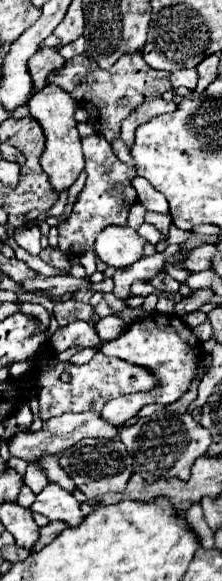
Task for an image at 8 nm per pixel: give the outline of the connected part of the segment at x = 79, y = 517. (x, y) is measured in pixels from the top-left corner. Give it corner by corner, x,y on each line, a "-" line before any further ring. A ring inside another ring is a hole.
50,482
40,494
36,494
36,500
32,502
30,510
44,514
48,520
64,520
70,526
78,526
84,520
78,500
70,492
58,488
58,484

